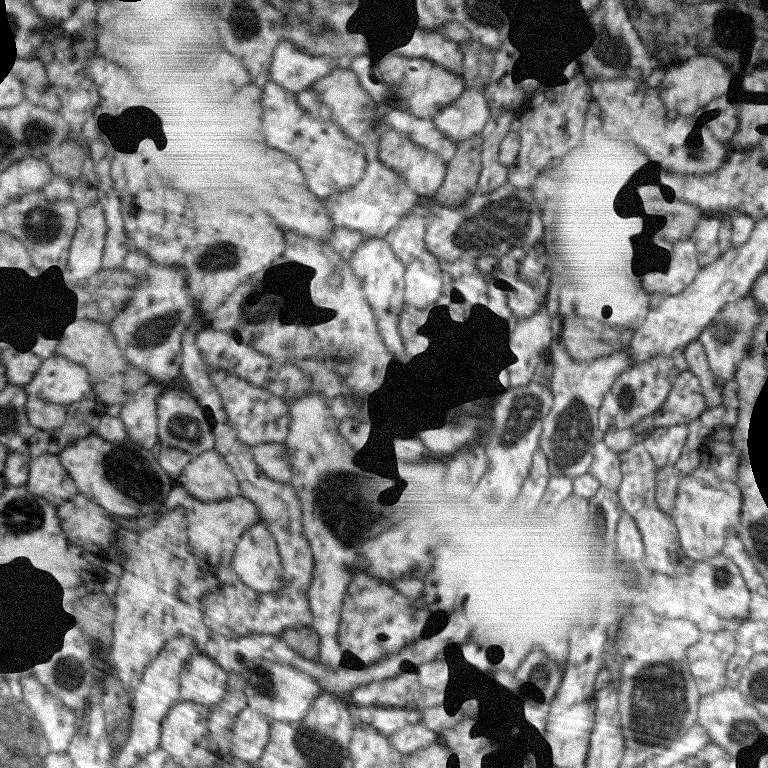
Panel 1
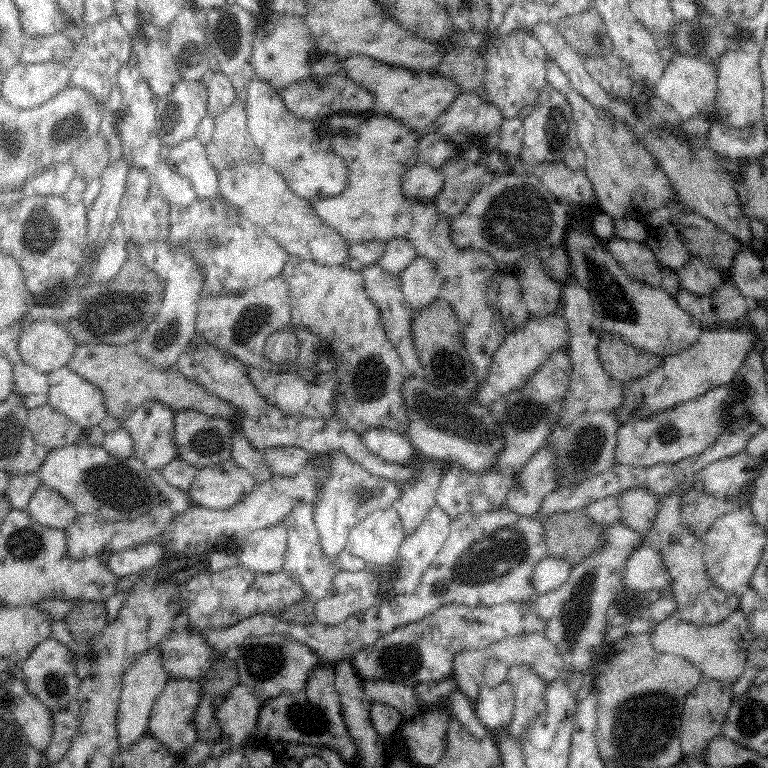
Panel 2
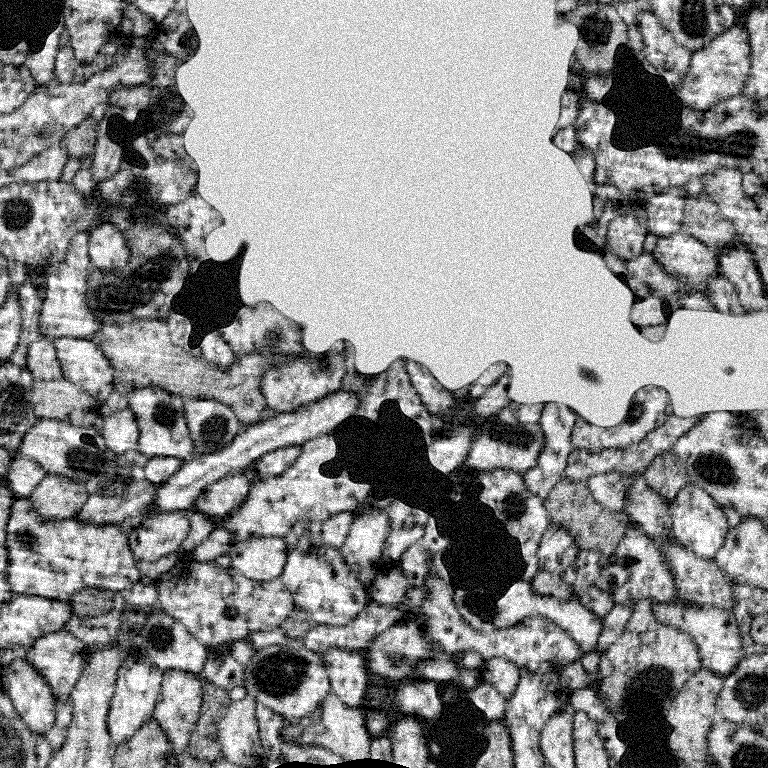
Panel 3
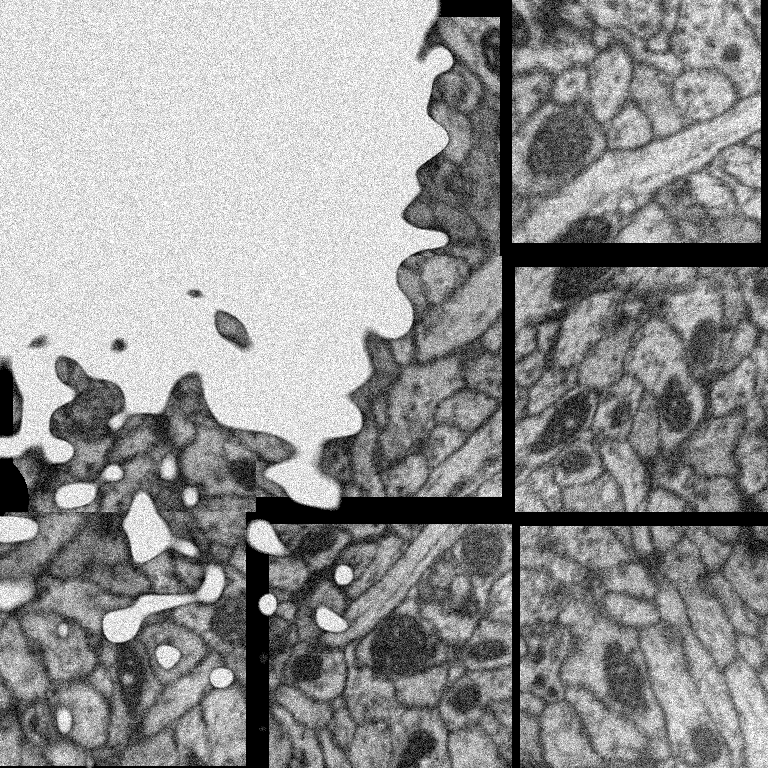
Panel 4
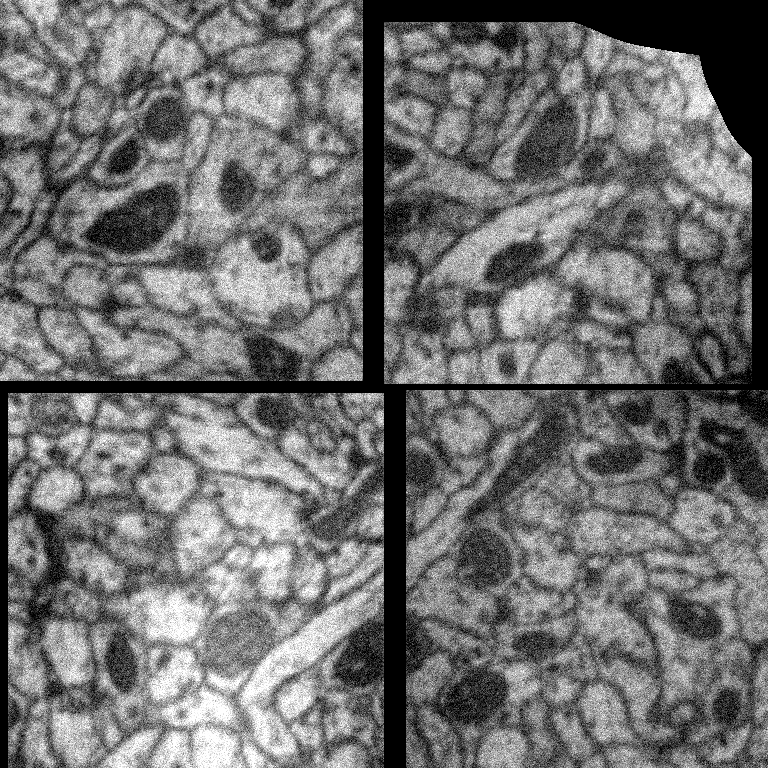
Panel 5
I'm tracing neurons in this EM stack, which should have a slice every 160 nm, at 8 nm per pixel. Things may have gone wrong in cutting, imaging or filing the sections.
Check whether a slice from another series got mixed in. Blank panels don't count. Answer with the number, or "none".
none

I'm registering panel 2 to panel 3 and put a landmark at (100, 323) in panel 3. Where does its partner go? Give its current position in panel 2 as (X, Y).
(97, 347)

